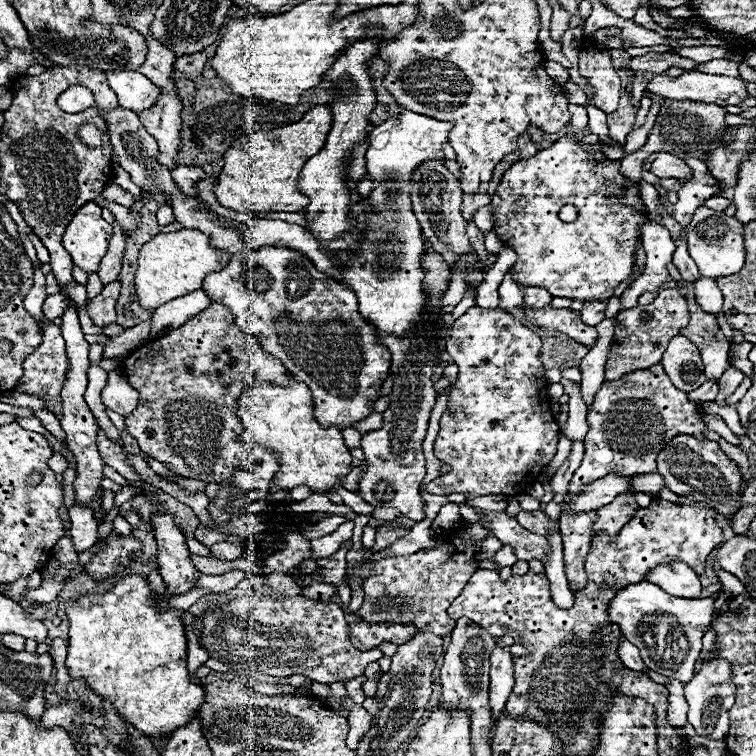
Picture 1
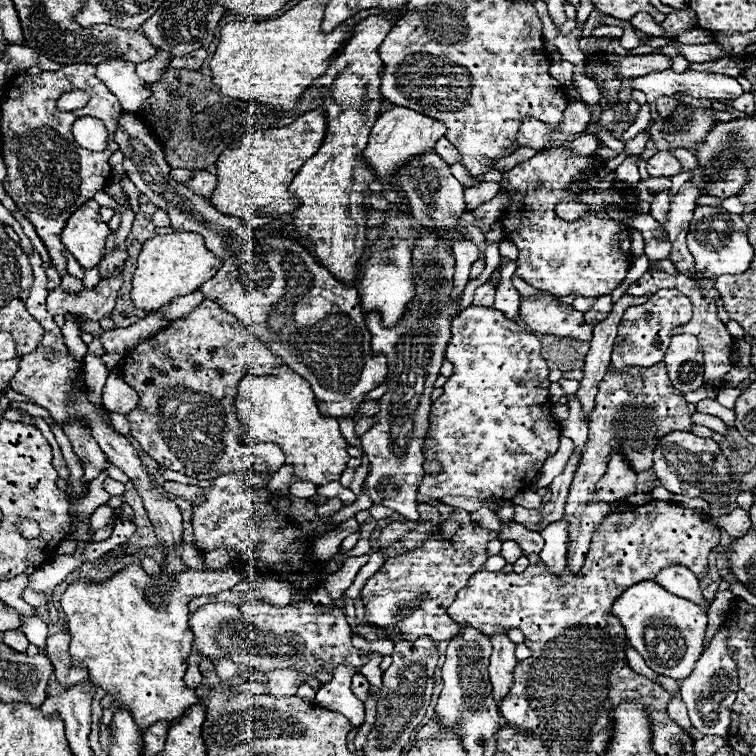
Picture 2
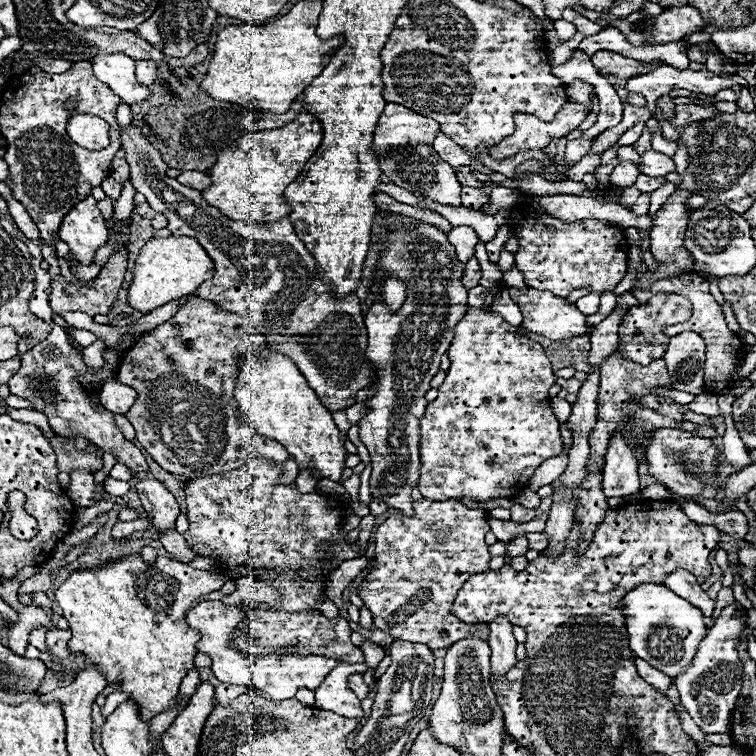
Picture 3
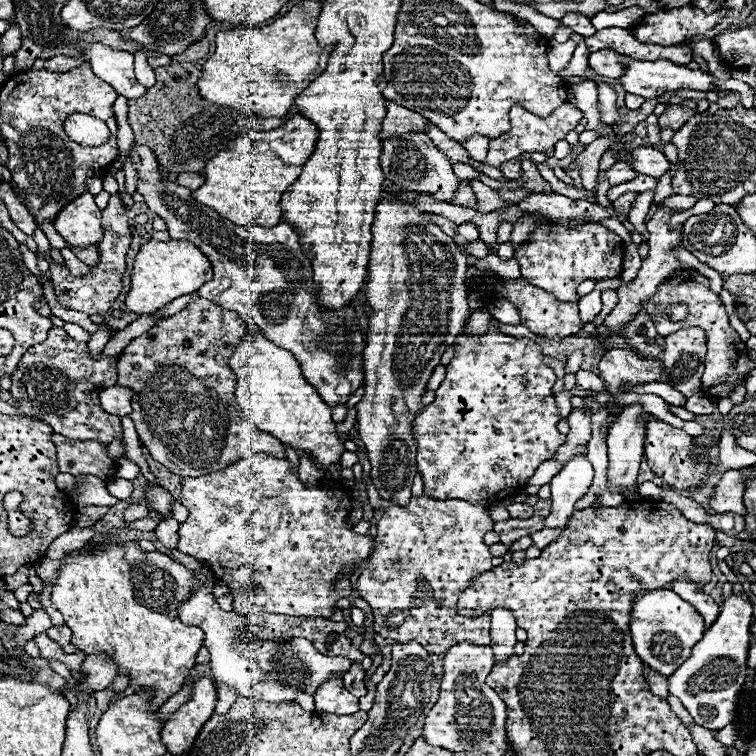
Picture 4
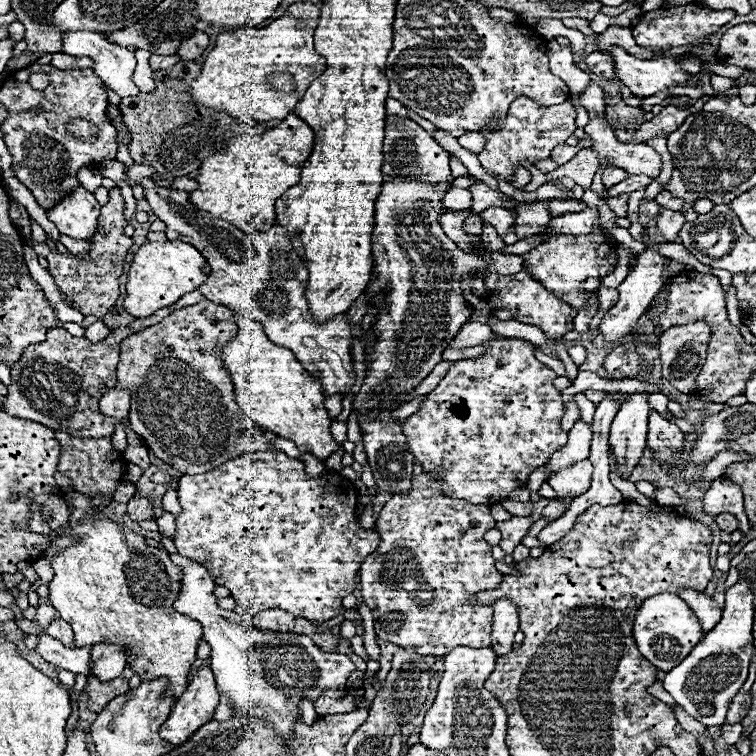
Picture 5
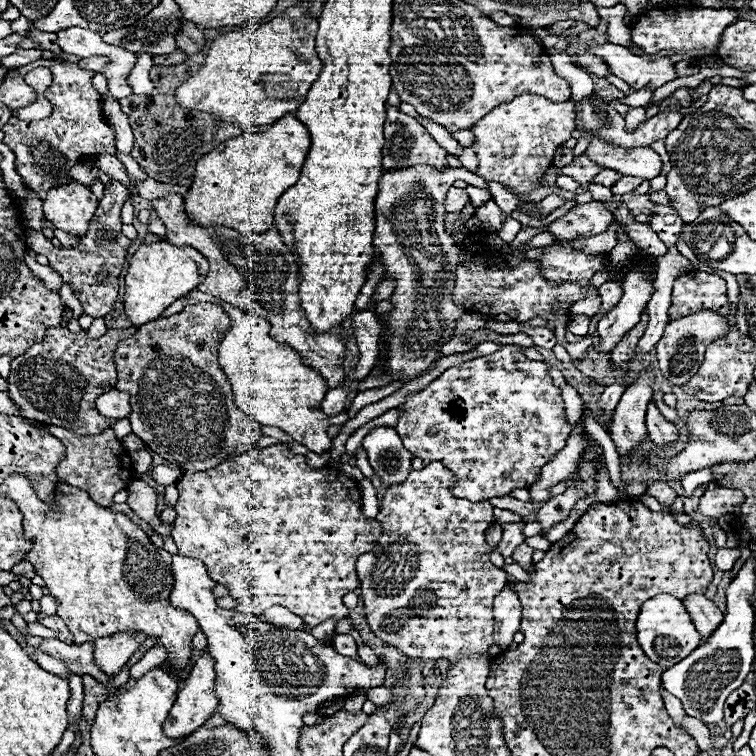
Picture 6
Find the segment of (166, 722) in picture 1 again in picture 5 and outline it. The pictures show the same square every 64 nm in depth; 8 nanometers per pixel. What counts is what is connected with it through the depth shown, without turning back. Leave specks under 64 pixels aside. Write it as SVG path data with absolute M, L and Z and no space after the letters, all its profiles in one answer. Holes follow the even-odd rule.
M70 490L64 494L70 506L70 520L64 526L60 536L76 534L78 542L58 556L52 558L54 578L48 584L50 588L50 602L58 610L60 618L66 620L74 630L74 644L96 646L98 642L112 642L126 648L126 662L134 674L140 676L142 682L166 678L166 694L180 696L188 686L188 672L192 662L196 660L196 648L202 640L202 626L198 622L184 622L184 616L172 608L172 602L180 594L182 572L170 560L166 550L150 548L144 544L144 538L124 530L110 520L102 520L100 514L94 514L94 506L88 504L88 498L82 492Z

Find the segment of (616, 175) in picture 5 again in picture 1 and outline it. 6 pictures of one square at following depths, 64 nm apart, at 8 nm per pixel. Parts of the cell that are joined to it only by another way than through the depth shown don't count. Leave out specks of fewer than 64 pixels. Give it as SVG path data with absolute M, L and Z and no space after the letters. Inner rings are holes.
M672 100L668 106L662 106L654 128L648 136L648 142L636 150L634 154L626 156L622 160L622 174L634 182L640 180L640 170L642 170L642 162L654 154L654 152L668 152L672 156L684 158L684 156L692 156L692 158L700 158L706 160L706 154L716 150L720 146L720 142L724 140L724 130L728 130L726 120L726 108L716 106L716 104L704 104L704 102L692 102L692 100Z

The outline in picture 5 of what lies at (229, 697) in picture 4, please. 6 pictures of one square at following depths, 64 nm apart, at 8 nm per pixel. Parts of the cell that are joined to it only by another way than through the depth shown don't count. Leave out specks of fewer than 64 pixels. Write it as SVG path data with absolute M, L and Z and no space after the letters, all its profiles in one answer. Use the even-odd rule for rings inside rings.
M221 695L213 719L218 721L224 721L230 718L231 714L232 709L231 706L228 704L228 699L225 698L225 696Z

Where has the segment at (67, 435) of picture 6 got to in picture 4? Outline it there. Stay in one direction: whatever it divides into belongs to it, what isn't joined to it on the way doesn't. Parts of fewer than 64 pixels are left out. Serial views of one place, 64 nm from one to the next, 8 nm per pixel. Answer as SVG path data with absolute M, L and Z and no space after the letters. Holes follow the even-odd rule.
M52 434L52 442L56 442L60 472L68 472L72 476L92 474L104 482L114 478L116 464L106 456L104 444L94 440L70 440L60 434Z

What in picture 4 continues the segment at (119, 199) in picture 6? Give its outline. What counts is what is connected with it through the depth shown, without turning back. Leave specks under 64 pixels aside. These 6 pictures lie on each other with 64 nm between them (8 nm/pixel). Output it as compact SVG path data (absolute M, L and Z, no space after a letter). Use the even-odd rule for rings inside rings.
M118 194L112 196L108 208L102 210L102 228L104 228L104 238L102 238L102 242L96 244L102 250L102 260L100 260L100 264L94 266L92 274L78 278L78 276L72 276L66 266L50 260L50 274L52 274L50 282L54 284L58 304L64 308L70 308L70 310L84 312L88 316L106 314L122 288L122 274L126 270L126 254L128 254L128 246L130 246L130 224L128 224L128 216L120 204Z

